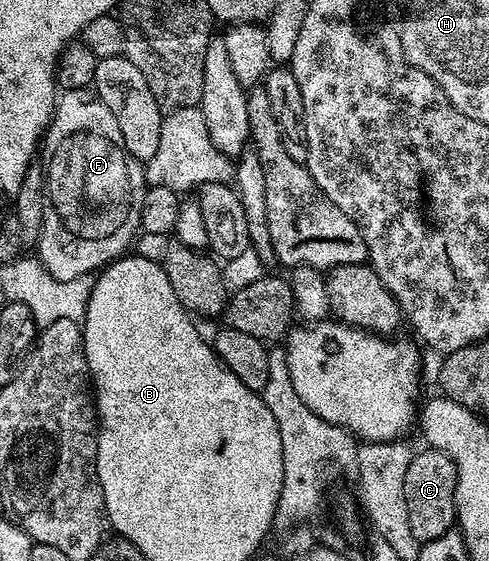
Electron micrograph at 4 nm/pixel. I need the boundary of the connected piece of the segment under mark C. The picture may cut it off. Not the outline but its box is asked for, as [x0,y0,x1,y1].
[402,448,457,543]

